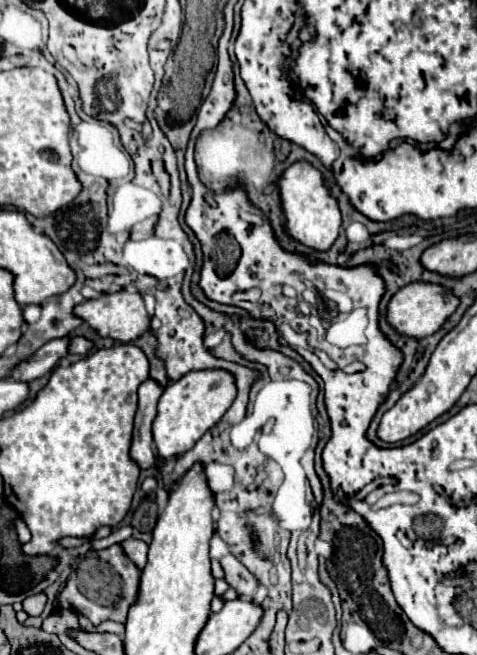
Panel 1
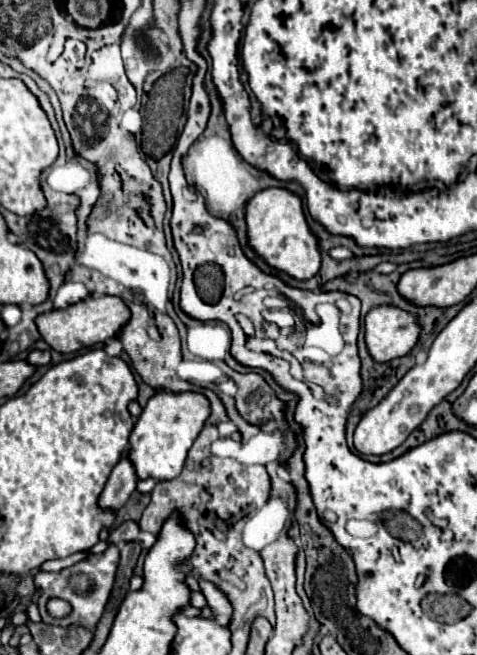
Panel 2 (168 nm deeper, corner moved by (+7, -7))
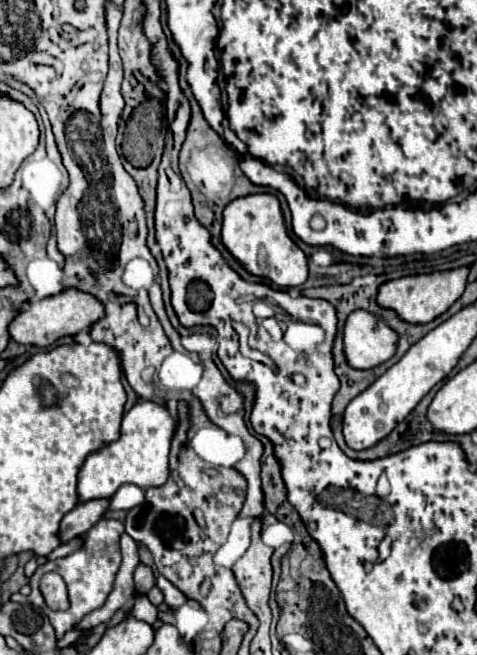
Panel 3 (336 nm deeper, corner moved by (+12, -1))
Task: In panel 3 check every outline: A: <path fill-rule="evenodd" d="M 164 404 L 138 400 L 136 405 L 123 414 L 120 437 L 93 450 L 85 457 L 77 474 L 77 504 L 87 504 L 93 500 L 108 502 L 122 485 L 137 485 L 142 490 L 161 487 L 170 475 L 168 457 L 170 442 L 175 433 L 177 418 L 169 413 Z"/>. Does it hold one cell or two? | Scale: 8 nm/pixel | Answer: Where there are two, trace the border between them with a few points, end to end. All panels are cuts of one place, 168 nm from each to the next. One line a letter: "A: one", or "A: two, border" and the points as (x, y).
A: one

